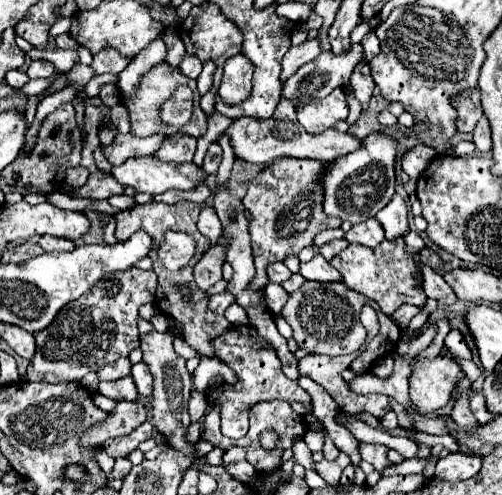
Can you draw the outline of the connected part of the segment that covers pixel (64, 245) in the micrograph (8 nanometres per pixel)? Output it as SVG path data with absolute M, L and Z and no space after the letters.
M50 235L42 237L38 243L44 251L72 251L76 247L72 241L66 241L66 239L60 239L60 237L50 237Z

